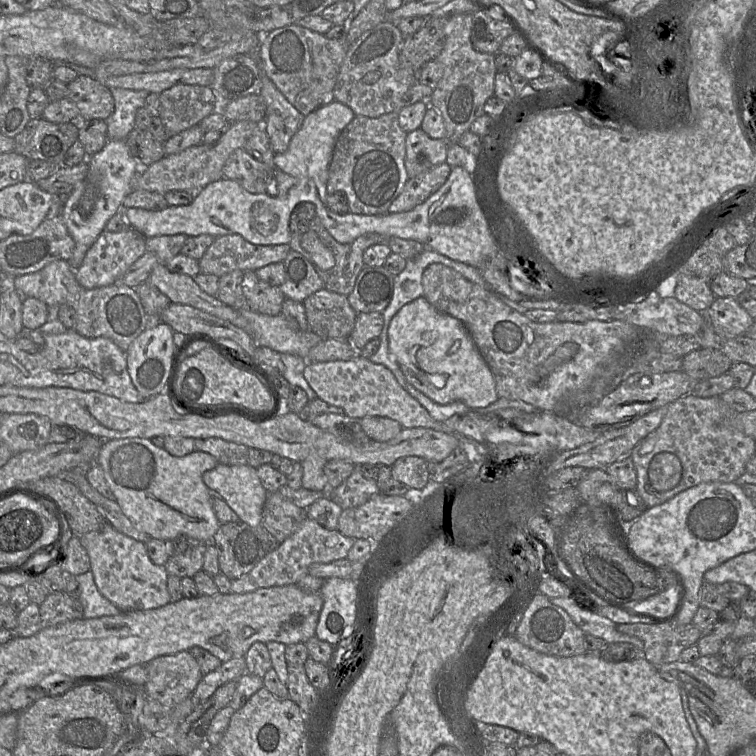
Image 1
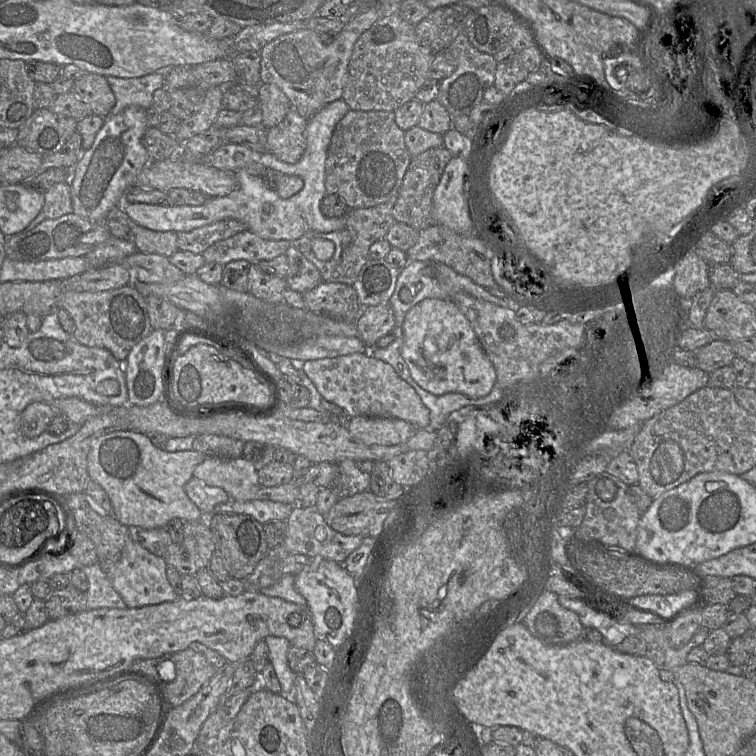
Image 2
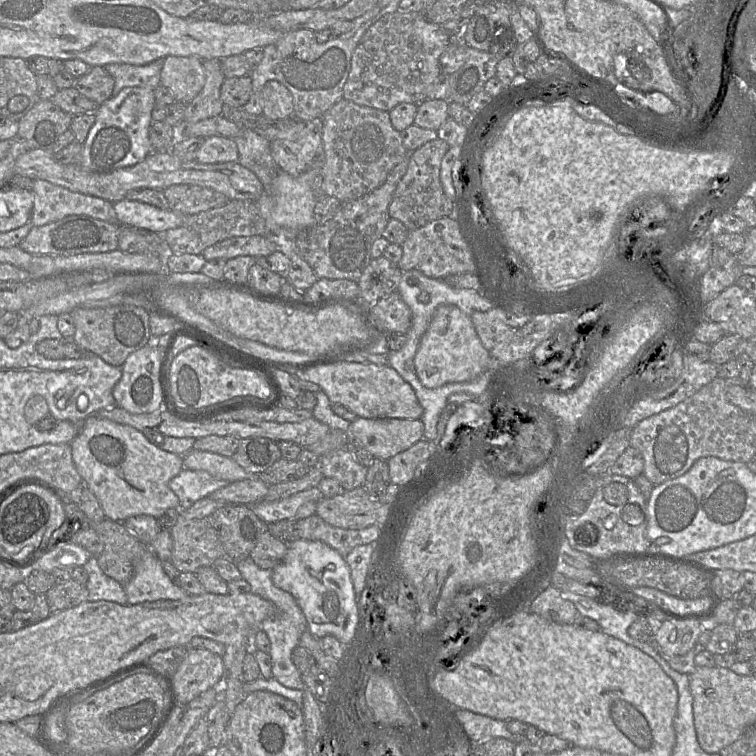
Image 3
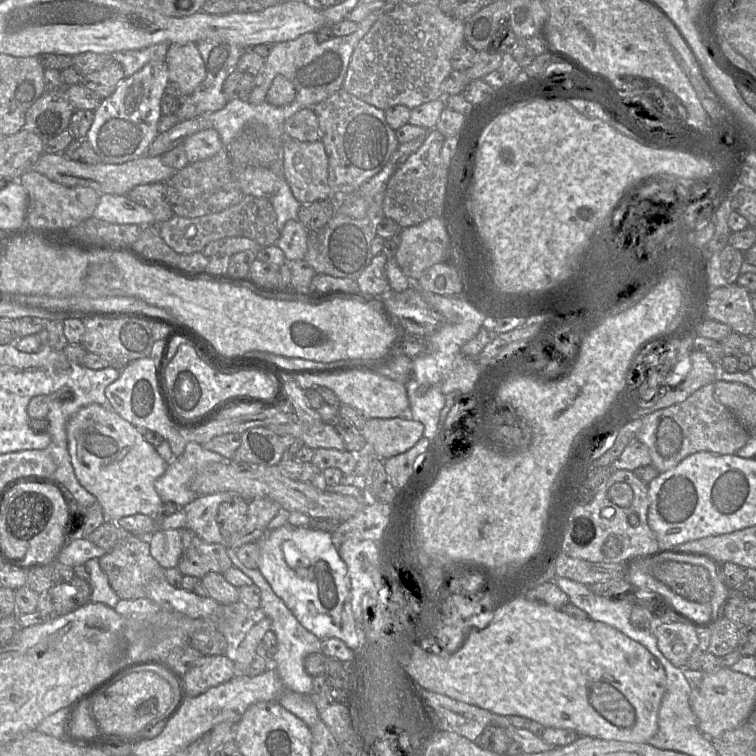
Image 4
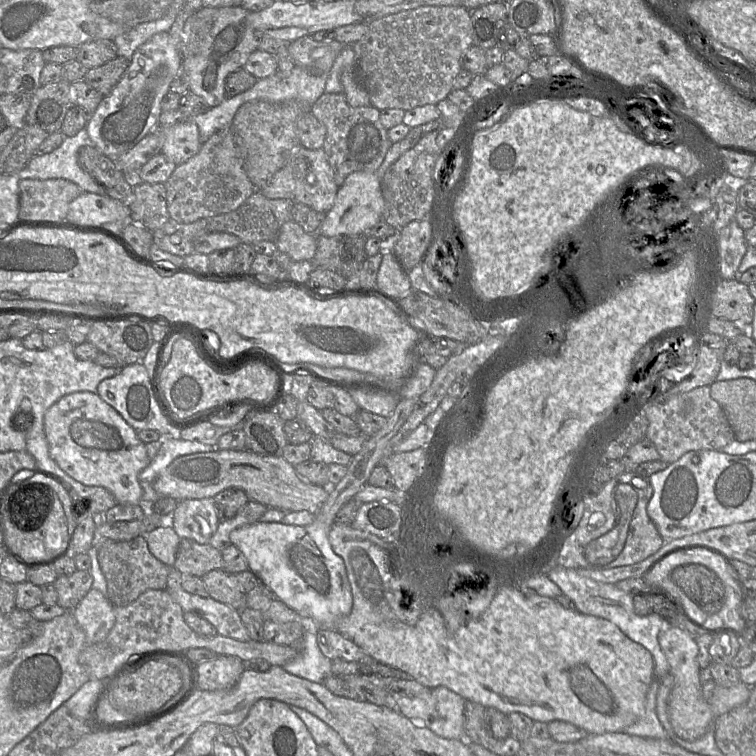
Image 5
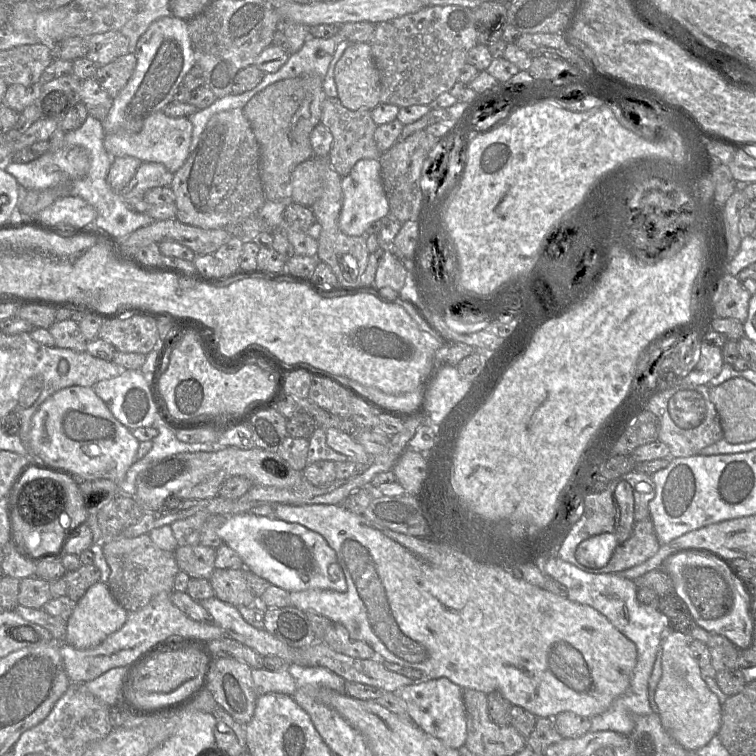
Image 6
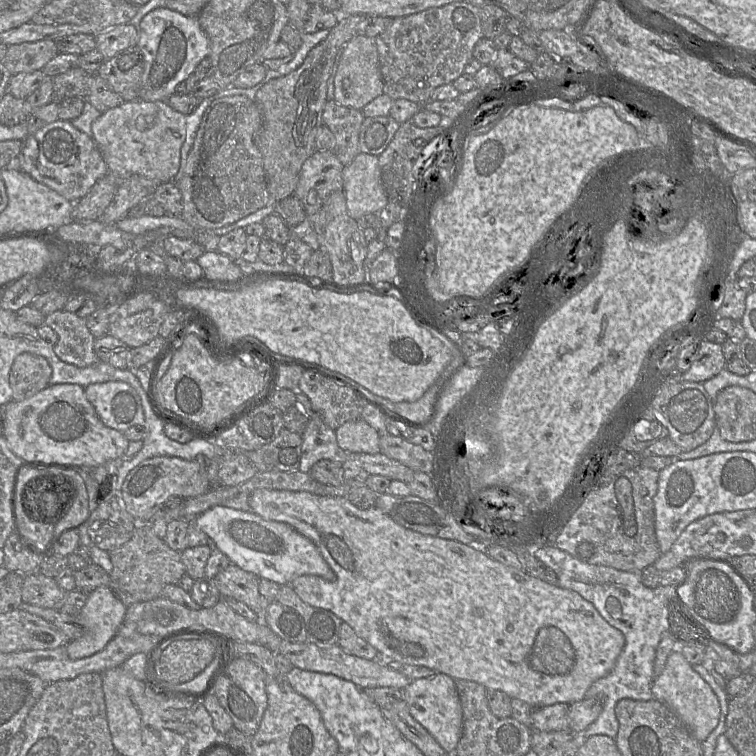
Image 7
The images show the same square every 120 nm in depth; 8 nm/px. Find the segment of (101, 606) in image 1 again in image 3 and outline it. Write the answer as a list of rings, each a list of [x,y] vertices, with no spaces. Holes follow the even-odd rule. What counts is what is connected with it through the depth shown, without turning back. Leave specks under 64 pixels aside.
[[[91,557],[83,567],[89,576],[86,584],[88,601],[107,600],[120,605],[128,604],[124,587],[101,570],[97,557]]]

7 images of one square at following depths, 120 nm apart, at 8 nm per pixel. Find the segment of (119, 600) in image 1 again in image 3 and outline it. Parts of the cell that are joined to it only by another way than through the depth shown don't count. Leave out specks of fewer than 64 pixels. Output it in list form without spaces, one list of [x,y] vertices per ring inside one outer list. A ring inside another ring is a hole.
[[[147,547],[129,582],[124,587],[129,605],[158,600],[179,600],[188,594],[172,583],[163,563]]]

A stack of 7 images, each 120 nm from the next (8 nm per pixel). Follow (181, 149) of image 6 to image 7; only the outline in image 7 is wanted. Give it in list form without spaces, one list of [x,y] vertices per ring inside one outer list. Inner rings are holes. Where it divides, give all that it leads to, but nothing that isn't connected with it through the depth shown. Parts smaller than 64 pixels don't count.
[[[123,101],[102,113],[92,124],[92,138],[109,169],[118,179],[139,175],[157,183],[173,181],[180,165],[180,149],[186,135],[186,116],[172,109],[167,101]]]

